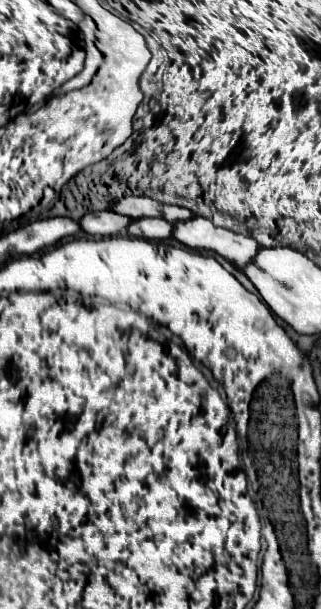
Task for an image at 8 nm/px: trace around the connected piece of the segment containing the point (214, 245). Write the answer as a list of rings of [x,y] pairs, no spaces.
[[[201,216],[191,218],[191,222],[175,222],[171,236],[189,248],[215,250],[237,268],[249,264],[259,250],[253,238],[235,234],[227,228],[217,228],[211,220]]]

